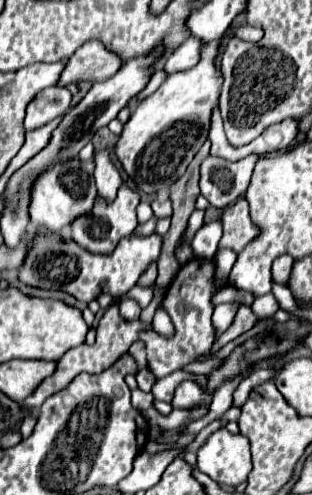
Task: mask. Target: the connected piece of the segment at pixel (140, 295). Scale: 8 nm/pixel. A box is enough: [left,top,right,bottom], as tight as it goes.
[127,286,153,308]

